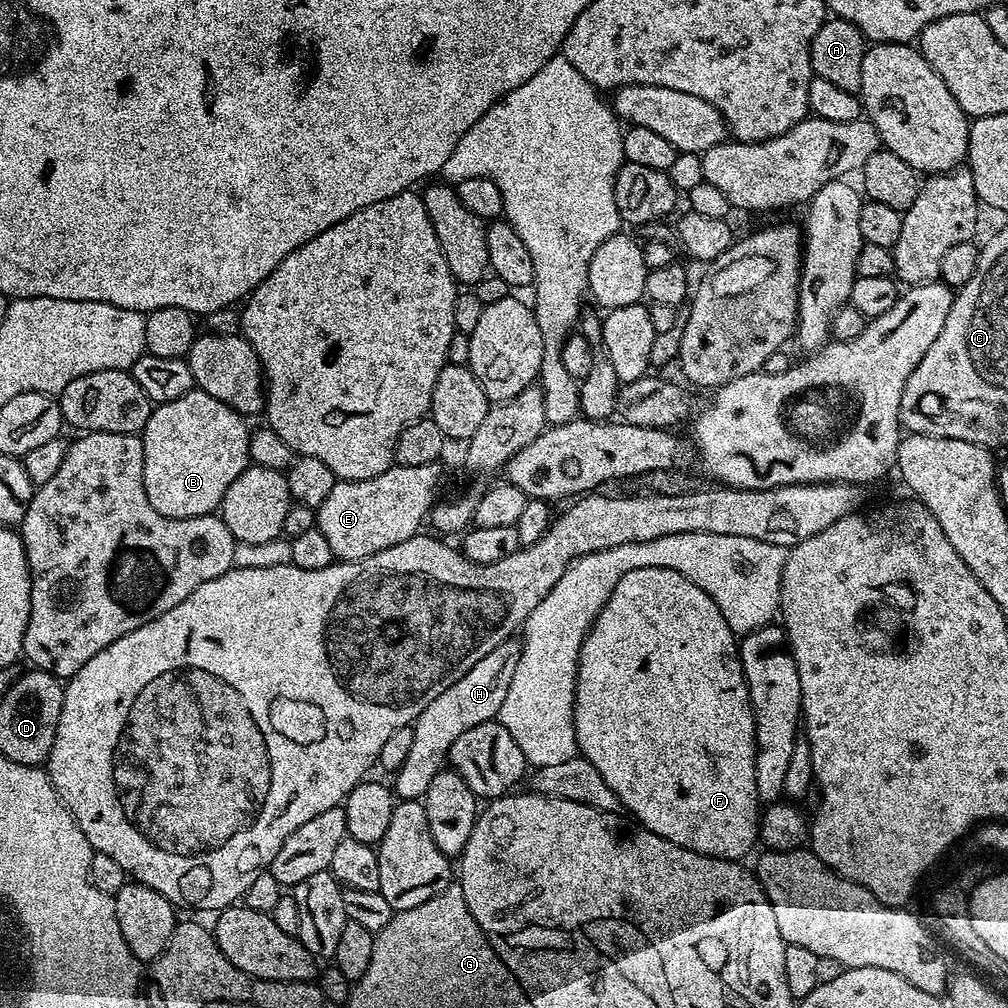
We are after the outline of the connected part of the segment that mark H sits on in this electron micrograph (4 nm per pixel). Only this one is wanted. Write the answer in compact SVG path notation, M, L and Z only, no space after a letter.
M516 638L503 640L486 658L478 658L458 682L446 686L422 714L411 725L414 742L410 746L410 758L402 762L402 766L394 773L394 792L400 800L420 800L433 780L434 774L445 767L446 757L454 738L458 734L466 734L473 726L487 720L497 719L502 710L502 702L510 691L510 678L514 678L514 670L518 667L521 641Z

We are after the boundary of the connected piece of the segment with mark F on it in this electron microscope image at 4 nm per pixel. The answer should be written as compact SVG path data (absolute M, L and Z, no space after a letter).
M650 566L642 570L630 570L614 586L610 598L592 624L592 629L580 644L580 657L576 660L576 701L574 702L574 734L579 755L586 757L602 774L606 786L614 790L620 799L620 807L635 823L642 824L646 830L686 846L703 856L713 856L719 860L743 861L744 855L758 844L758 833L761 831L762 801L754 782L754 762L756 761L756 723L752 713L752 703L748 687L744 681L744 671L740 661L740 646L736 633L726 626L722 610L702 590L694 586L678 570Z

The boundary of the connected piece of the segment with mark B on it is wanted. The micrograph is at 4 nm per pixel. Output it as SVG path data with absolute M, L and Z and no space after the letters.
M199 390L182 394L182 398L174 398L174 402L155 405L142 433L144 485L150 506L154 506L154 510L166 518L179 520L213 515L219 509L226 490L230 490L230 482L234 482L234 478L238 478L238 474L250 466L248 424L249 421L239 412Z

